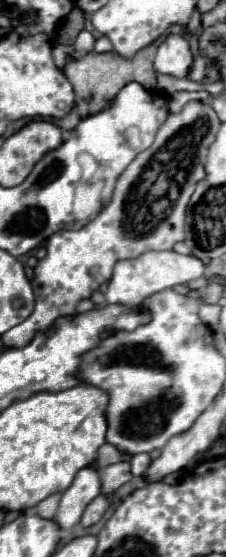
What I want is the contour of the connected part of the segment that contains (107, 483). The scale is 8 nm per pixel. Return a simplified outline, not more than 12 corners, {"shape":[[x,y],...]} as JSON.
{"shape":[[125,461],[101,469],[101,493],[131,481]]}

